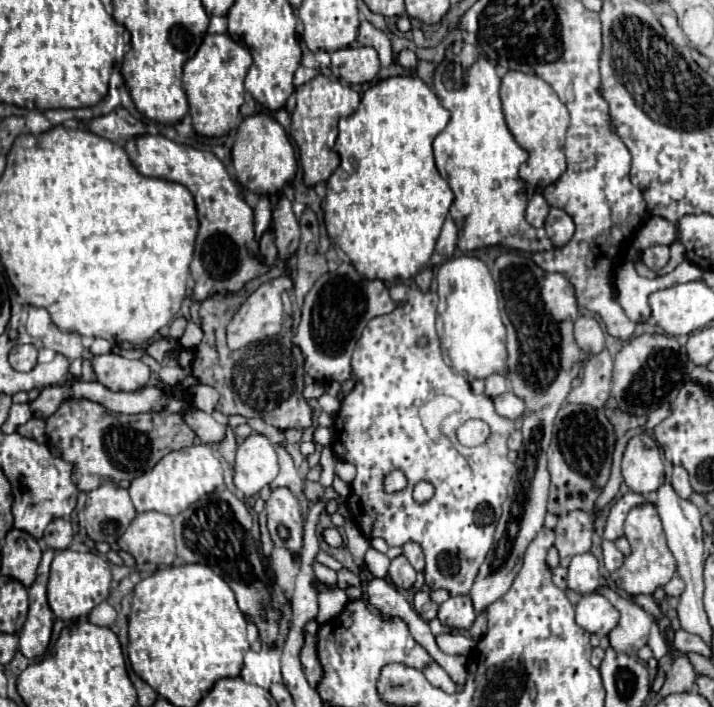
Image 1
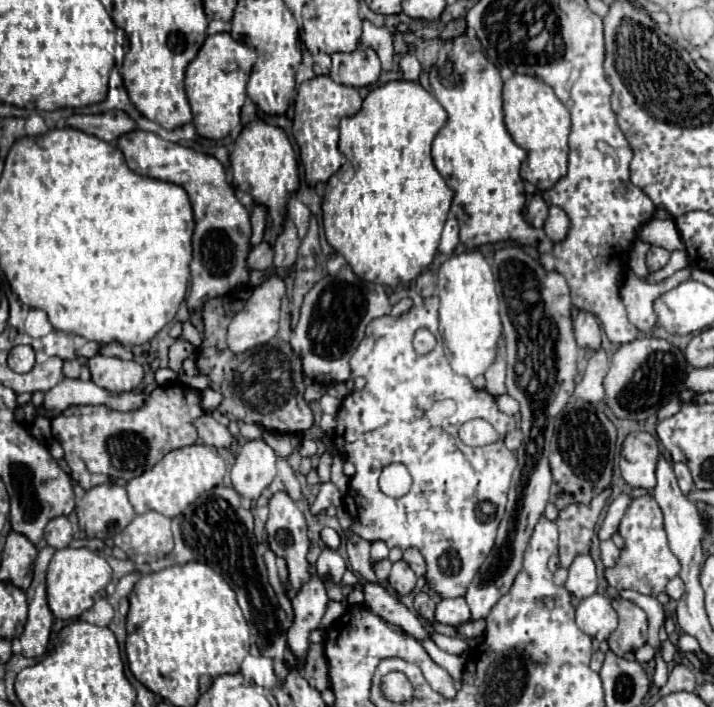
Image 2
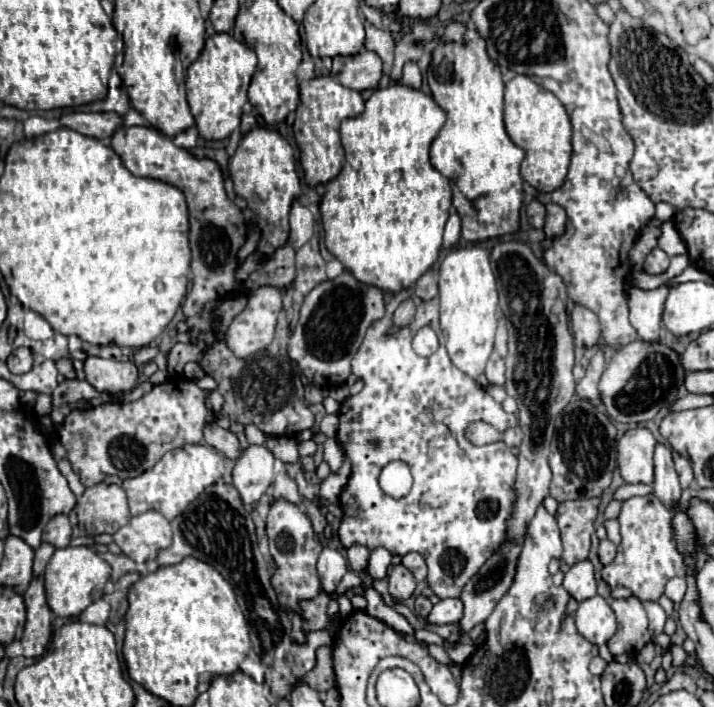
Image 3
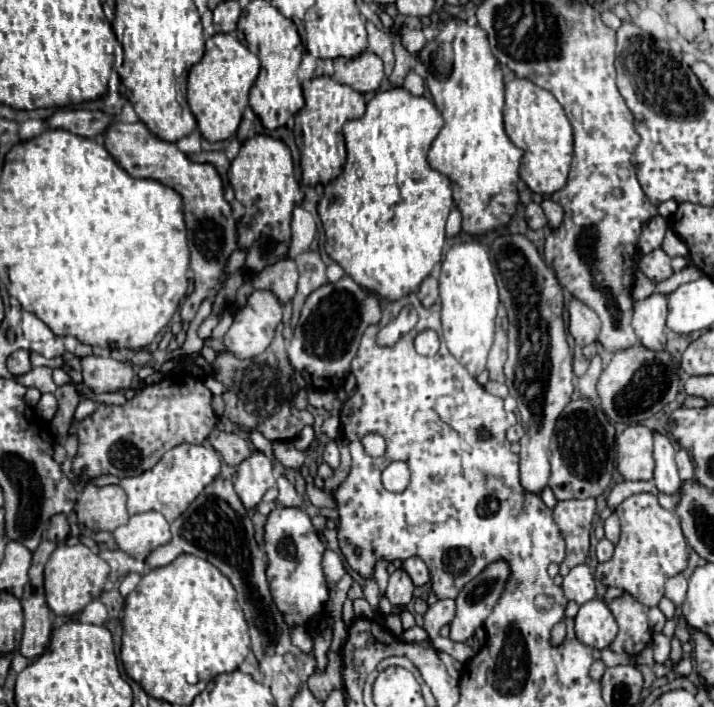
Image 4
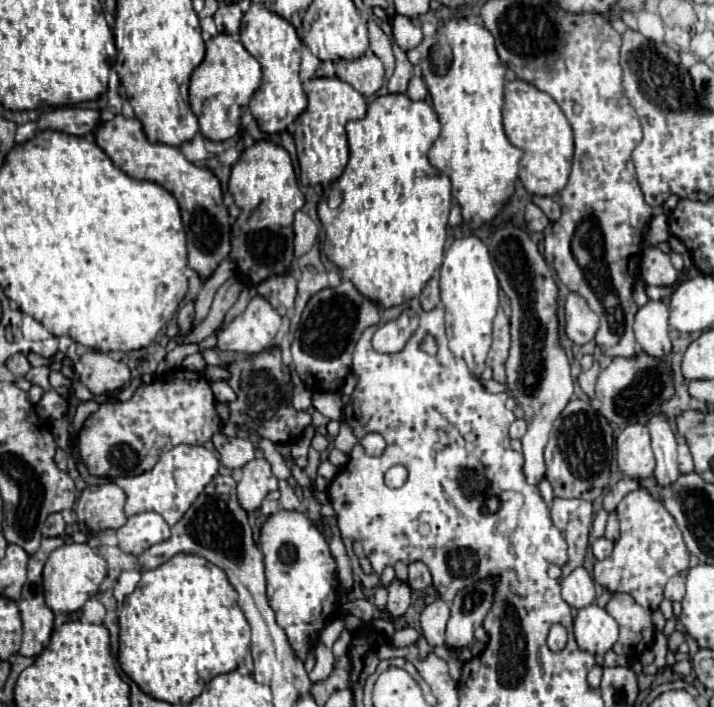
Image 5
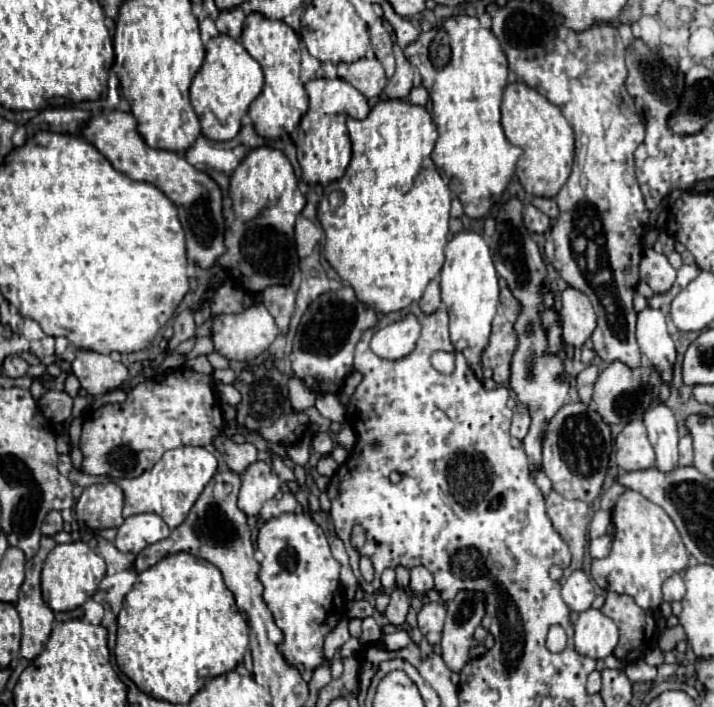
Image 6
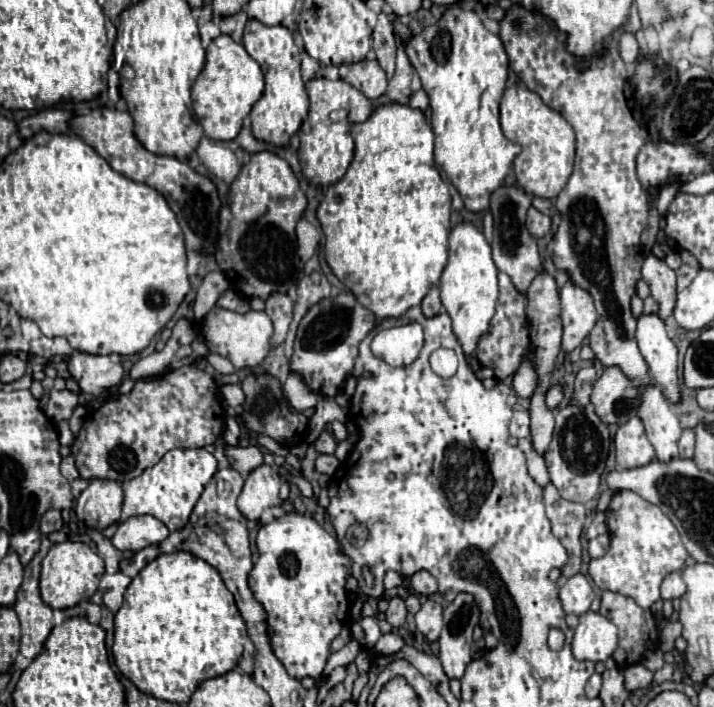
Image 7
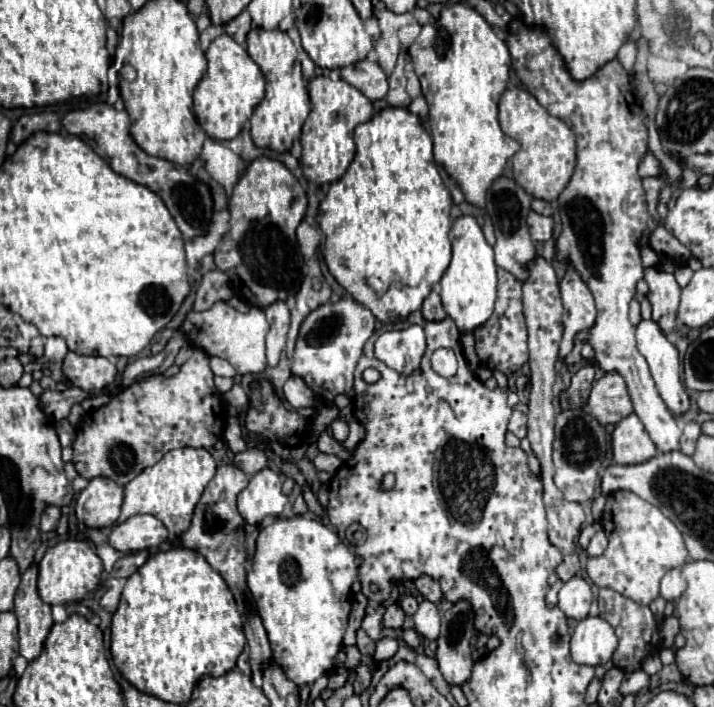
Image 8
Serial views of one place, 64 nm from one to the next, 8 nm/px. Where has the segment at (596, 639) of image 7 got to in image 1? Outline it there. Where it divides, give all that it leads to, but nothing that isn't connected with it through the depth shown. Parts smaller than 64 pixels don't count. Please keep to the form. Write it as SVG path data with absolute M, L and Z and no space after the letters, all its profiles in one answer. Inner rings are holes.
M586 594L576 606L576 624L590 634L608 636L618 624L618 610L602 594Z

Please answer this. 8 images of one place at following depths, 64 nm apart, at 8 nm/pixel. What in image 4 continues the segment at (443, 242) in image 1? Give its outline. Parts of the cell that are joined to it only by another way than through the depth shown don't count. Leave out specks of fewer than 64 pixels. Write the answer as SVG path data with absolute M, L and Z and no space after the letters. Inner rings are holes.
M452 208L450 216L448 216L448 222L446 222L446 234L448 234L448 238L450 236L456 236L460 232L460 224L462 224L460 210L458 208Z

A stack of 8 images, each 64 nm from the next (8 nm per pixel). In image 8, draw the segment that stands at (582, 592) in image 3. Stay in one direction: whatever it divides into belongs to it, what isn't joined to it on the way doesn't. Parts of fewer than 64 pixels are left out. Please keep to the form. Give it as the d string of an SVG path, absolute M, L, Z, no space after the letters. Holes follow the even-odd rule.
M574 576L572 580L564 582L562 590L558 592L558 608L568 616L580 622L588 616L590 604L592 604L592 590L588 582L580 576Z

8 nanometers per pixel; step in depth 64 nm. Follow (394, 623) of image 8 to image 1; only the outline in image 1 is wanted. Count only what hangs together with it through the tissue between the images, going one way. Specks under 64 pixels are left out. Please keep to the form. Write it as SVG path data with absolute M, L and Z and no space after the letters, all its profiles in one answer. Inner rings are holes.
M398 556L392 560L388 576L398 590L410 590L412 584L416 582L416 570L410 566L410 562L406 562L404 556Z

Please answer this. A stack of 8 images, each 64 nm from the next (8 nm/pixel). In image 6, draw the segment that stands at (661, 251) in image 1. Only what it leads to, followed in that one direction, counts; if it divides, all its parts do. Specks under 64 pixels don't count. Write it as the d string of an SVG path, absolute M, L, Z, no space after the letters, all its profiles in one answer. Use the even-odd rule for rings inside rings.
M648 248L640 262L640 278L656 294L664 294L672 288L676 280L676 270L668 264L668 258L664 254L658 254L652 248Z

